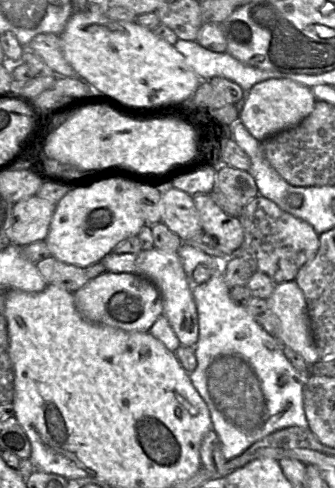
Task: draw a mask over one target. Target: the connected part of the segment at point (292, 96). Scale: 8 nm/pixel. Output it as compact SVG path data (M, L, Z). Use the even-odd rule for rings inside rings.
M268 79L255 84L247 92L247 100L239 114L239 120L259 142L298 125L314 109L316 99L305 85L286 79Z

